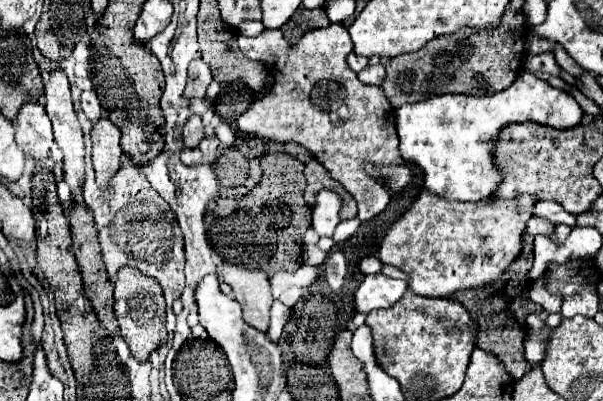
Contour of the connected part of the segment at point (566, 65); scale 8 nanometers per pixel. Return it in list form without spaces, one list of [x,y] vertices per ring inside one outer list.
[[[557,46],[557,48],[553,50],[553,54],[555,54],[555,58],[557,58],[557,64],[559,64],[565,72],[569,72],[571,76],[579,78],[581,74],[585,74],[585,70],[581,70],[581,68],[567,56],[567,52],[565,52],[561,46]]]

